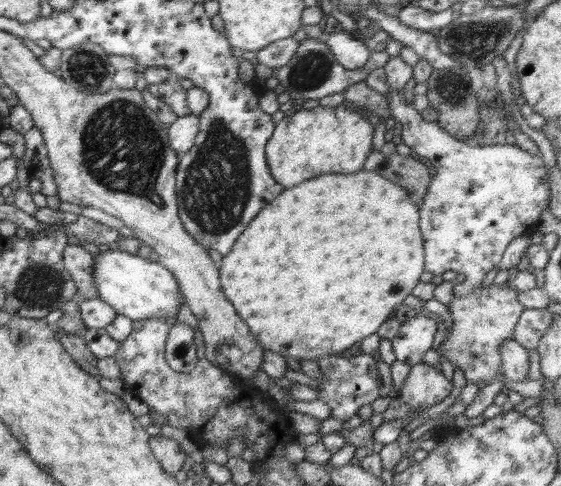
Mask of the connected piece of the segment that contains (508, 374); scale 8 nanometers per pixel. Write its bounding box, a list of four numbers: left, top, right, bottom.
[499,337,529,381]

